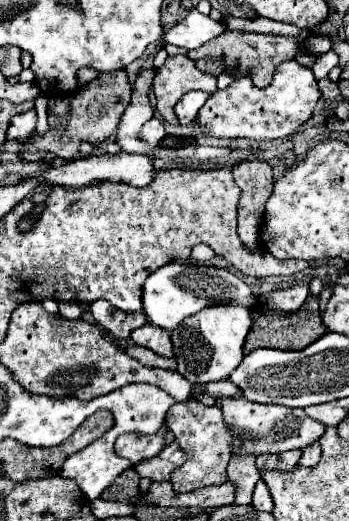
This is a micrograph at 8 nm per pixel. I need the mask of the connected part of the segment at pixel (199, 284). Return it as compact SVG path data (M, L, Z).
M172 262L148 276L142 292L142 302L144 302L144 312L148 314L148 322L172 332L184 318L194 316L204 306L242 304L250 308L256 302L256 294L250 290L246 282L242 282L236 274L232 274L226 268Z

